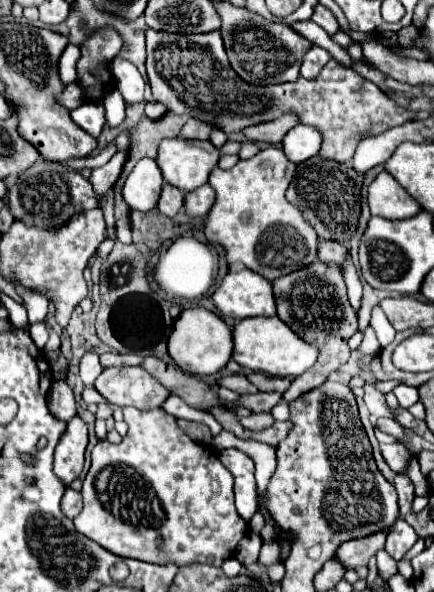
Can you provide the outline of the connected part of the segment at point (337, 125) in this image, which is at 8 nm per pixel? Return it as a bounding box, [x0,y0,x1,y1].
[146,28,418,162]

